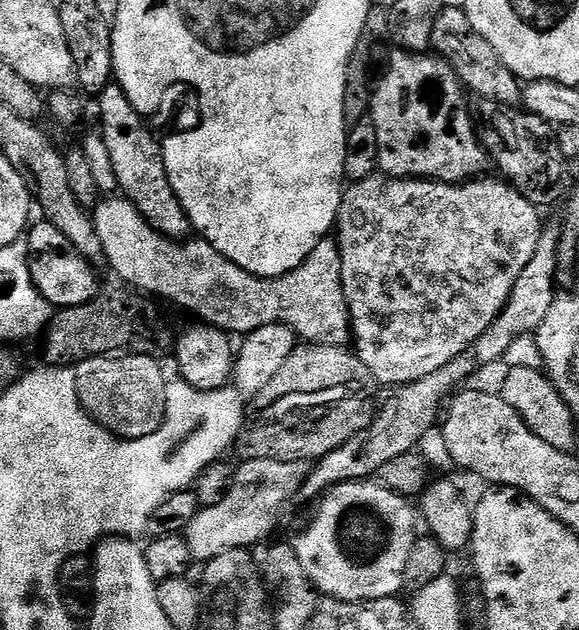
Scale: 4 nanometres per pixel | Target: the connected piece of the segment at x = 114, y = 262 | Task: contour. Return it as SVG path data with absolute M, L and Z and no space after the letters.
M123 198L101 199L95 205L92 225L96 228L98 242L102 242L107 267L112 267L128 283L125 285L135 286L141 293L151 294L153 297L161 296L162 299L169 300L170 303L177 304L188 312L193 312L196 315L193 317L199 318L205 324L213 324L229 334L235 332L247 334L262 326L285 324L296 331L301 341L309 344L325 344L342 348L349 343L352 319L348 313L348 303L342 286L340 246L335 239L326 238L318 242L318 246L310 250L302 266L281 276L262 278L230 262L213 244L209 244L203 238L171 240L170 237L162 235L158 230L154 230L154 226L150 226L150 222L146 222L146 218L142 218L140 211L130 201Z

